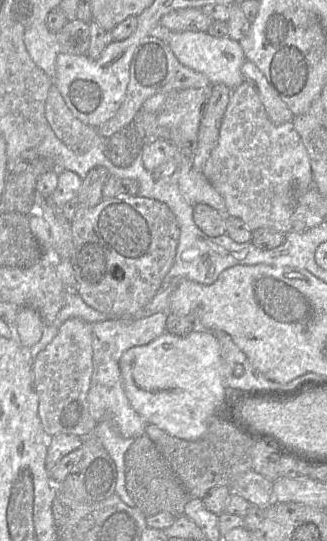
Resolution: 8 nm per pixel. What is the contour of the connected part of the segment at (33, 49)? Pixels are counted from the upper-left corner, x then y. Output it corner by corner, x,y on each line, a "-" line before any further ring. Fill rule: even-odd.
45,22
26,27
25,47
34,63
50,78
56,75
56,58
60,53
56,34
48,30

